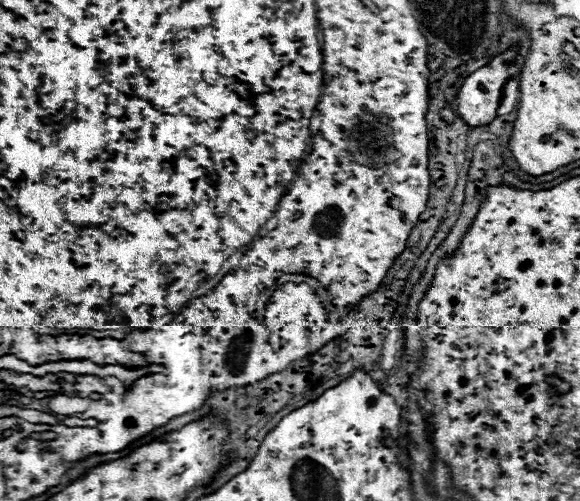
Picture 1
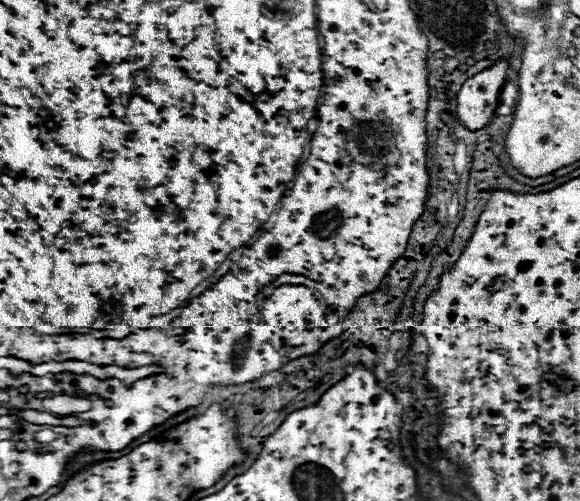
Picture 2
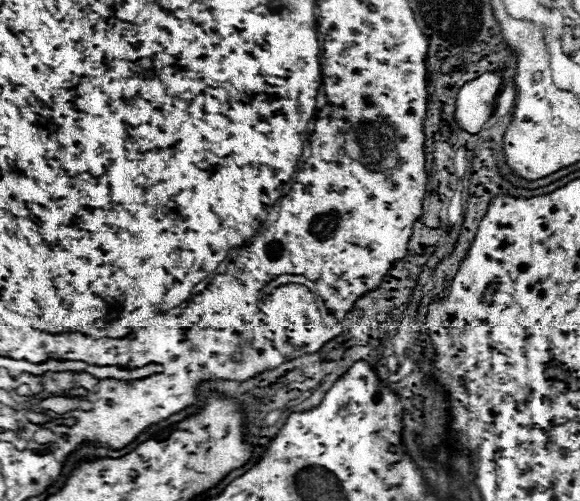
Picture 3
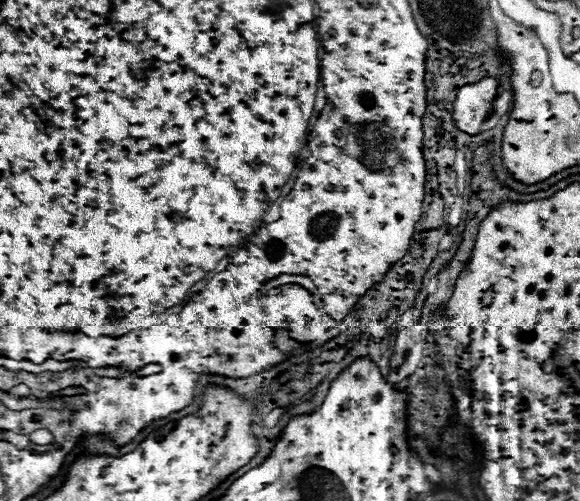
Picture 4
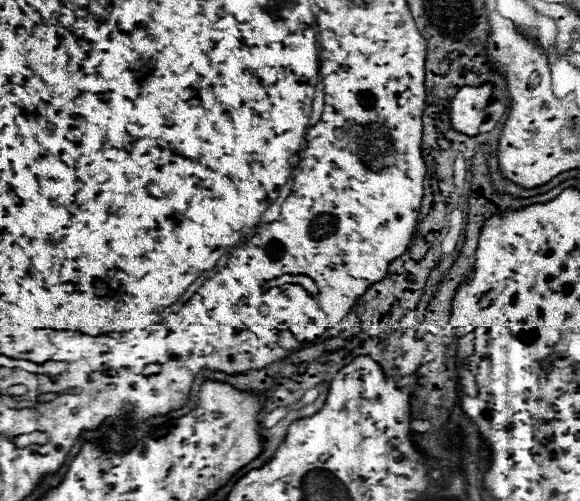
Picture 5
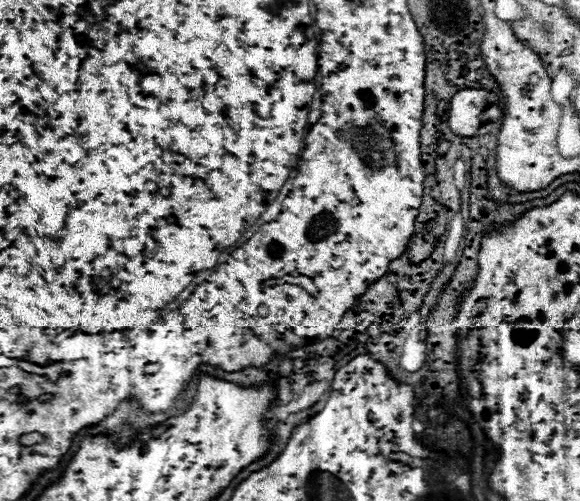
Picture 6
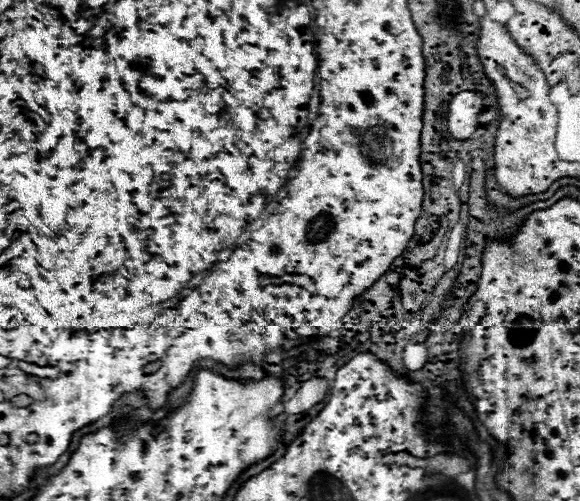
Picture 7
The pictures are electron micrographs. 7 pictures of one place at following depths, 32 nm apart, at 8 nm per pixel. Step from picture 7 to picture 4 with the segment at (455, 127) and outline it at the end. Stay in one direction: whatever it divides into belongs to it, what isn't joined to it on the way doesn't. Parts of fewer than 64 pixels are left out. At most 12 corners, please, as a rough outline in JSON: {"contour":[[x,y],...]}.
{"contour":[[484,78],[458,90],[452,120],[478,134],[494,102],[498,82]]}

